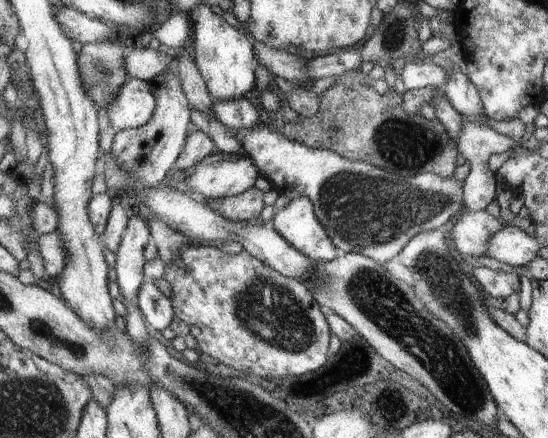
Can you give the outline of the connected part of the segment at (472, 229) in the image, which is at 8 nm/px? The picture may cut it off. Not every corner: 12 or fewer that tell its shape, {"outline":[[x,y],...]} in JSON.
{"outline":[[465,207],[451,236],[461,254],[483,256],[505,227],[485,210]]}

